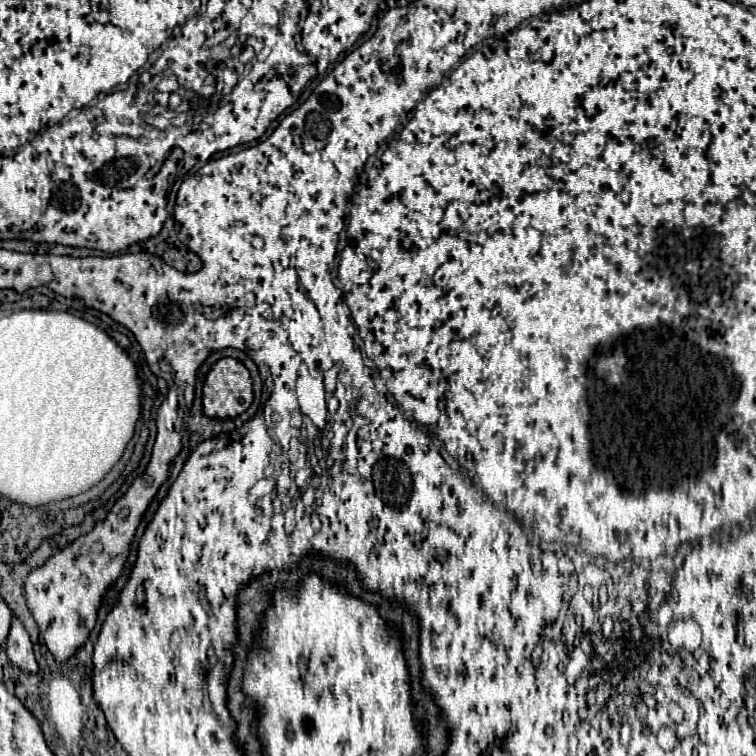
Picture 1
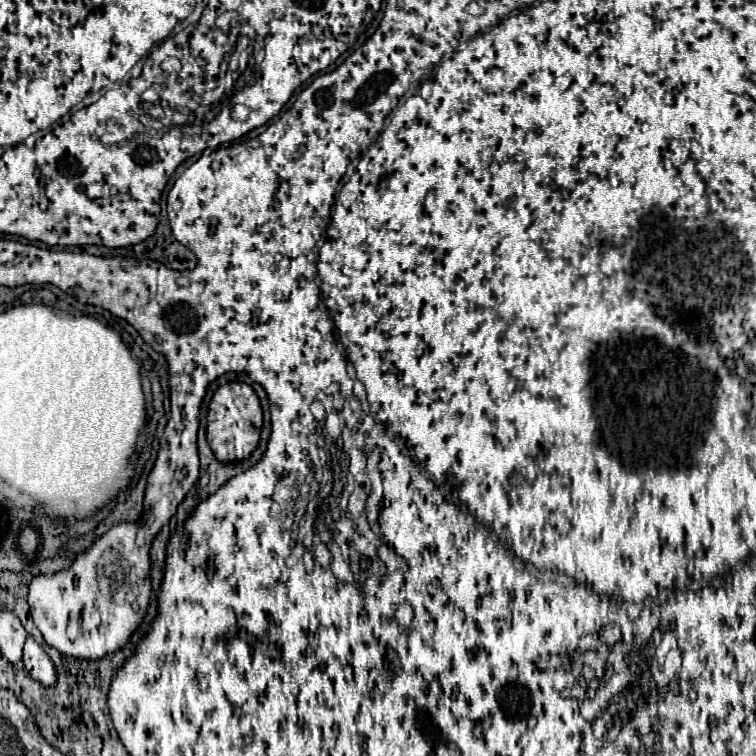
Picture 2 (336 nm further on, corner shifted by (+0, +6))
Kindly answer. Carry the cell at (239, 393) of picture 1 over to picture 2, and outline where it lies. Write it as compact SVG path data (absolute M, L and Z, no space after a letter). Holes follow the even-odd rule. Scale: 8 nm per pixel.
M231 381L221 385L211 403L207 413L207 441L217 459L221 461L241 461L243 457L249 457L249 453L259 443L259 433L263 427L263 411L257 393L247 385L239 381Z

